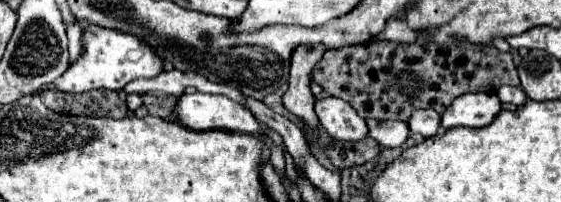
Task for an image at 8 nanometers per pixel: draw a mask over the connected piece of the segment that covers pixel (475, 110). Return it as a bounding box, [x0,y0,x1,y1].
[442,93,502,127]

